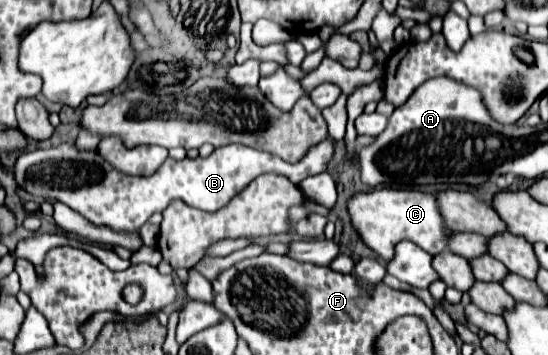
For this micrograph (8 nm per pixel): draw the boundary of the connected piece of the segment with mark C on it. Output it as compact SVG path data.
M381 188L369 194L357 194L347 202L351 222L359 230L363 242L375 250L383 260L395 258L395 244L401 240L411 240L421 246L431 256L441 254L449 244L449 230L439 212L437 198L433 194L423 194L417 190L393 190Z

